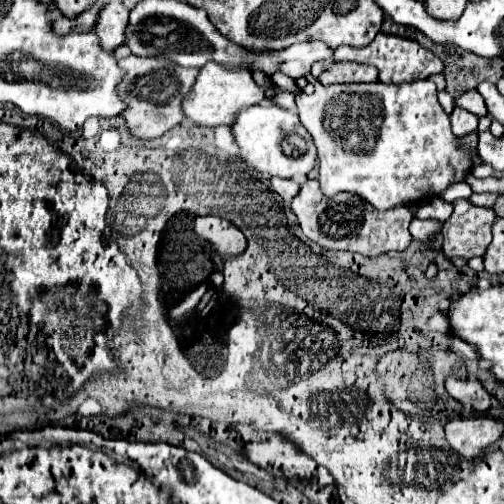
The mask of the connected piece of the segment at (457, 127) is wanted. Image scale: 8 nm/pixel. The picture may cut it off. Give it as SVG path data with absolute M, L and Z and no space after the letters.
M455 108L453 114L451 114L451 128L453 128L453 134L471 134L471 132L477 132L477 122L479 118L463 108Z

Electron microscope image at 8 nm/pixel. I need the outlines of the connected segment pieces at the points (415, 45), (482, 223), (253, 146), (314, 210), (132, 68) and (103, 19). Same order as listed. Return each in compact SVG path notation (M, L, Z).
M379 32L375 36L375 40L365 48L339 46L335 50L335 60L337 62L349 60L349 62L359 62L359 64L371 64L379 70L379 80L383 84L405 84L405 82L425 80L433 74L443 72L443 62L431 50L419 46L419 42L415 42L415 40L393 36L393 34L383 34L383 32Z
M467 200L455 202L455 210L443 224L443 252L447 256L483 256L491 242L491 226L497 214L493 208L479 208Z
M269 100L243 108L233 124L233 134L241 148L241 158L259 172L269 172L279 178L293 178L295 174L309 174L315 166L317 150L311 134L301 126L299 116Z
M307 180L301 186L299 194L291 202L291 210L299 218L303 234L325 250L349 250L363 256L379 256L391 250L403 252L413 240L413 236L409 234L413 212L409 208L397 206L395 210L379 212L371 204L363 202L363 198L347 192L327 198L319 190L317 180Z
M133 54L123 58L119 62L119 68L125 70L125 78L119 84L119 96L129 106L123 112L123 118L137 140L159 138L163 132L185 120L181 102L187 98L191 86L195 84L199 70L187 70L163 58L139 58Z
M111 2L101 10L95 32L101 40L103 50L113 52L117 46L125 44L127 16L129 16L129 8L123 2Z

